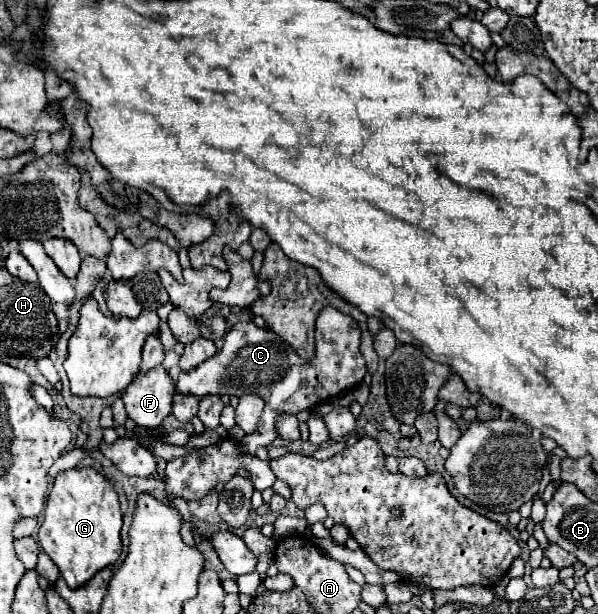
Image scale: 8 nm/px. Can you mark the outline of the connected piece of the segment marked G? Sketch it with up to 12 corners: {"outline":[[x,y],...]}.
{"outline":[[55,476],[37,540],[75,590],[121,556],[117,492]]}

